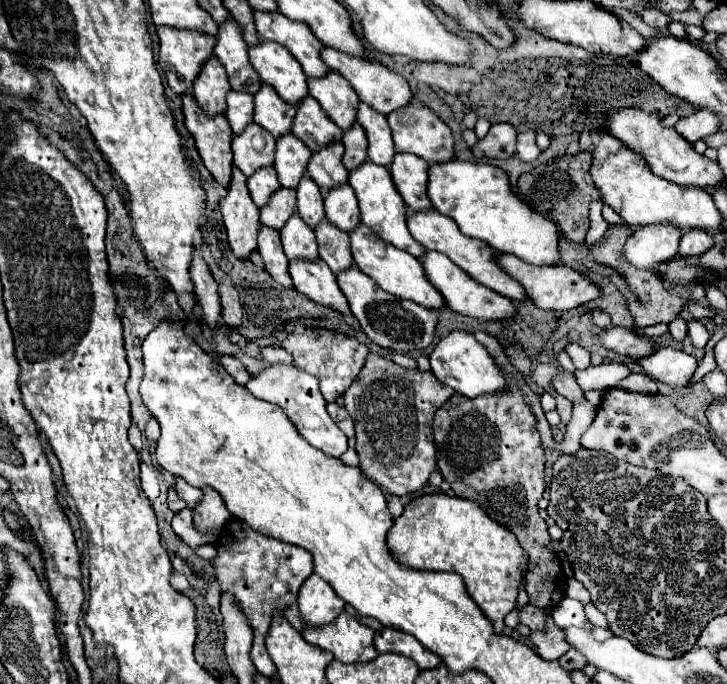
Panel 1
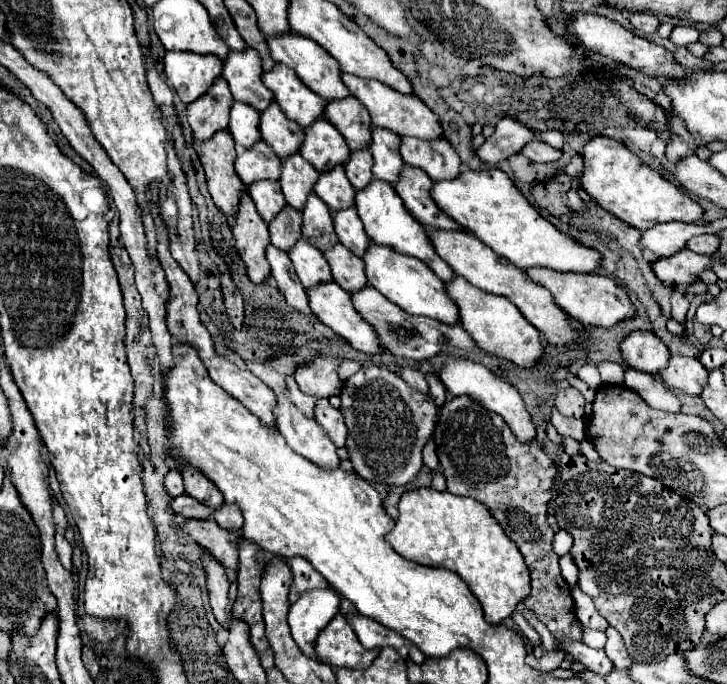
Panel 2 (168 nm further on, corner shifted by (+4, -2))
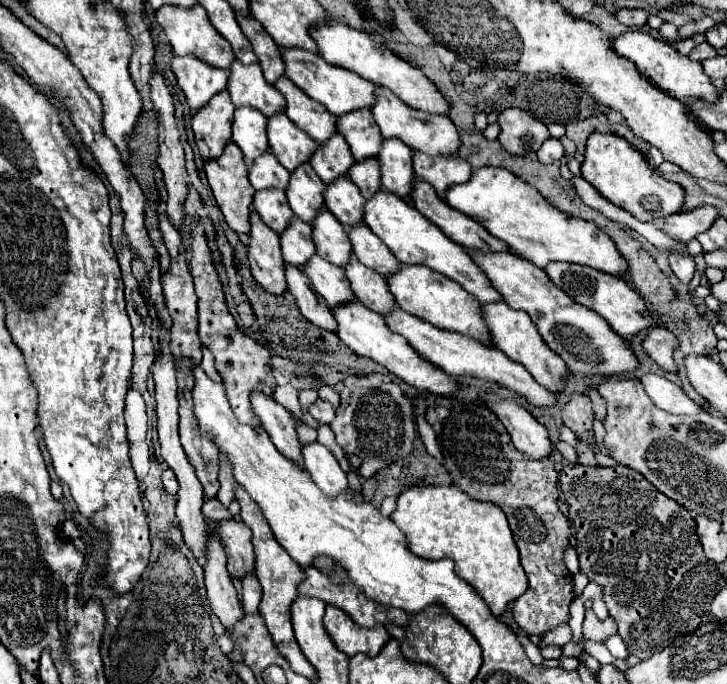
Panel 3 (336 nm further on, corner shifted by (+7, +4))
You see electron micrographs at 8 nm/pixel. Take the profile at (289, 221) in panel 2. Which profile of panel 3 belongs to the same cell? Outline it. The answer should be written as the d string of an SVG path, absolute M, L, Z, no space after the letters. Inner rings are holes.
M293 218L289 228L281 234L281 248L287 264L295 268L303 268L315 254L311 226L299 218Z

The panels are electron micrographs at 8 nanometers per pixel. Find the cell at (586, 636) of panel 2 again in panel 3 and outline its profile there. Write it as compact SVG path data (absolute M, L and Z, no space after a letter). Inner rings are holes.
M611 636L611 638L605 642L605 646L609 648L609 652L611 652L615 658L627 658L627 656L629 656L627 646L625 646L625 642L623 642L619 636Z

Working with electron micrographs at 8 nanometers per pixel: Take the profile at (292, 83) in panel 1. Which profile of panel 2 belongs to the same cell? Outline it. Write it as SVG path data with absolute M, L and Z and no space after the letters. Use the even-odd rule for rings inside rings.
M276 62L272 70L262 74L262 82L274 92L274 100L280 104L284 114L302 128L310 126L326 106L326 100L308 90L294 70L284 64Z

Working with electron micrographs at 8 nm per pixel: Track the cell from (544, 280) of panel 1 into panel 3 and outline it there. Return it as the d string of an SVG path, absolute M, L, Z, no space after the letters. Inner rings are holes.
M567 262L547 264L545 272L547 272L547 276L553 280L553 284L557 288L561 288L565 294L569 294L575 302L579 302L579 304L595 310L597 314L601 314L609 322L609 326L623 338L633 338L641 330L647 330L657 322L653 318L653 314L647 310L643 298L631 286L627 286L625 280L621 280L617 276L593 270L589 266L567 264Z

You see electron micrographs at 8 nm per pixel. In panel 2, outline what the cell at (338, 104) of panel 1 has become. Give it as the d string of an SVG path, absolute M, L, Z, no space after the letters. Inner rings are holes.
M356 96L330 100L324 108L324 116L340 130L350 150L356 150L356 146L366 146L370 142L372 122L366 106Z

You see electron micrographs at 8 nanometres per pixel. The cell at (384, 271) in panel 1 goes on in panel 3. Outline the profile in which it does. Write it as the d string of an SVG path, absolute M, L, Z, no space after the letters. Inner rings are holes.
M401 264L399 272L395 272L393 276L387 276L387 284L397 300L397 306L403 308L407 314L429 322L439 330L459 332L463 336L471 336L483 346L493 346L479 302L469 292L465 292L457 282L441 276L439 272L423 268L423 266Z

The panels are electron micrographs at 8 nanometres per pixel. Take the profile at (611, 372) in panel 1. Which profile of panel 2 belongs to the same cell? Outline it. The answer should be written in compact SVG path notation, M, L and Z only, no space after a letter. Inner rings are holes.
M628 368L624 370L624 386L636 390L650 406L656 406L658 410L672 412L672 414L680 412L680 400L652 374Z

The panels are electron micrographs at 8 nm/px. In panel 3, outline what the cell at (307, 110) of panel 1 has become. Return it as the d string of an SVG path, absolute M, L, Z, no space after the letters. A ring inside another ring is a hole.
M333 134L325 144L321 144L311 160L313 170L325 184L331 184L341 176L347 176L353 164L355 164L355 158L341 134Z

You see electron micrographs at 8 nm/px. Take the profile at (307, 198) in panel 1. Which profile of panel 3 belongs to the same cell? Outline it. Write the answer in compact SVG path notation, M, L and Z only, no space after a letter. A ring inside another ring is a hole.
M323 210L315 218L313 240L317 244L317 254L321 258L325 258L331 264L341 266L341 268L349 264L349 258L353 254L353 246L349 242L345 228L339 224L339 220L329 210Z

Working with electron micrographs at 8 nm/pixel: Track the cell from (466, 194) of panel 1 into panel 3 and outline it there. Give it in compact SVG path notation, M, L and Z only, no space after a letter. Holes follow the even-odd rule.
M489 166L475 170L469 184L455 184L449 188L445 202L483 224L489 234L507 242L515 254L539 268L545 268L549 262L573 262L613 276L629 276L629 264L609 234L605 234L593 222L569 216L567 212L553 208L553 204L549 204L537 192L537 188L523 182L505 168Z

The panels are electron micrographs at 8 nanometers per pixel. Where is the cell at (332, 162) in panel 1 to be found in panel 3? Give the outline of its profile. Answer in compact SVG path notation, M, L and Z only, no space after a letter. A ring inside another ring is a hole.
M345 176L327 184L325 190L325 208L343 224L353 226L363 222L363 206L365 198L361 196L359 188Z

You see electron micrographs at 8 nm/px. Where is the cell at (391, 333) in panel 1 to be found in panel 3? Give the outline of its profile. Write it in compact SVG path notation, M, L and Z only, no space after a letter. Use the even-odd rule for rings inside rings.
M399 306L393 308L391 314L385 316L385 320L389 322L389 328L401 336L405 336L409 340L409 344L429 362L433 362L435 366L439 366L441 370L445 370L451 376L465 376L465 378L481 378L487 382L495 382L519 396L523 396L531 406L535 408L549 408L557 404L557 398L543 388L541 384L535 382L535 378L517 362L509 360L501 350L497 348L487 348L483 344L475 344L473 338L469 336L461 336L457 332L447 332L447 330L437 330L435 326L429 326L427 322L423 322L417 316L405 314Z

